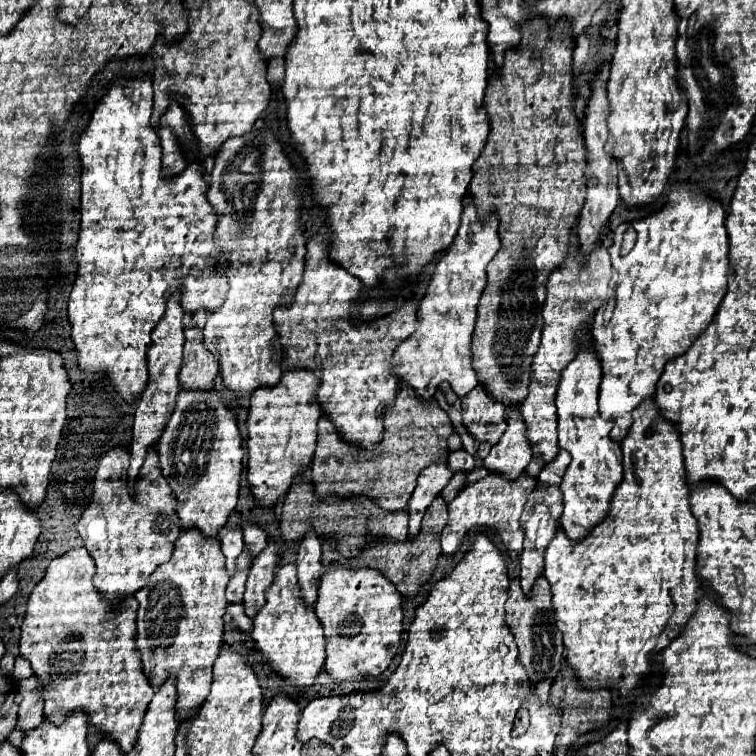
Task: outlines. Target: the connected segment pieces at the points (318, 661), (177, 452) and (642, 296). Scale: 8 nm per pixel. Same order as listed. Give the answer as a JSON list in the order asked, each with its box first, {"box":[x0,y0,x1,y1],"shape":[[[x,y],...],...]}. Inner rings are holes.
[{"box":[252,563,326,687],"shape":[[[294,563],[278,569],[272,587],[266,593],[266,605],[254,619],[252,639],[276,675],[290,679],[290,685],[294,687],[316,685],[316,677],[324,669],[326,639],[322,635],[322,625],[314,609],[306,607],[300,599]]]},{"box":[158,389,244,537],"shape":[[[212,389],[178,393],[176,409],[158,441],[158,457],[158,467],[178,501],[176,515],[180,519],[180,529],[200,529],[204,537],[216,537],[218,531],[228,523],[228,517],[238,503],[244,449],[234,413],[222,405],[220,397]]]},{"box":[592,183,728,443],"shape":[[[678,183],[670,191],[668,205],[652,213],[646,219],[634,223],[622,223],[616,227],[612,245],[608,247],[612,259],[612,279],[610,289],[616,297],[614,317],[608,325],[604,325],[602,309],[594,317],[592,337],[594,349],[598,353],[602,365],[602,381],[600,381],[600,415],[602,419],[610,419],[616,431],[610,437],[620,443],[626,437],[632,425],[632,411],[648,397],[654,395],[656,383],[664,371],[664,365],[676,359],[682,351],[690,349],[692,341],[702,333],[710,321],[714,319],[722,297],[726,295],[726,275],[728,275],[728,233],[724,227],[724,209],[718,201],[706,197],[702,191],[694,191],[688,183]],[[628,227],[634,227],[638,233],[636,245],[628,255],[620,255],[622,235]]]}]

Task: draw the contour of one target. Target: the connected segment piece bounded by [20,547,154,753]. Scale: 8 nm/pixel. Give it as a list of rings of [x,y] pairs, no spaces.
[[[84,547],[72,549],[62,557],[50,561],[44,579],[34,587],[28,597],[28,611],[22,623],[20,637],[20,657],[26,659],[38,677],[42,697],[44,697],[44,717],[62,725],[62,721],[72,711],[84,711],[88,715],[90,725],[94,725],[104,737],[110,737],[118,743],[122,753],[130,753],[134,741],[138,739],[138,729],[144,721],[148,703],[154,697],[154,689],[148,683],[140,653],[134,647],[136,643],[136,609],[138,601],[134,597],[126,599],[120,611],[110,611],[110,605],[96,593],[92,585],[94,577],[94,561]]]

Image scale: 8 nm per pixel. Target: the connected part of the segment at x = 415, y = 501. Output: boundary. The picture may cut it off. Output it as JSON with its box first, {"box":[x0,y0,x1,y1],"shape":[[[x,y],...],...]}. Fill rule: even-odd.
{"box":[408,463,452,539],"shape":[[[434,463],[430,467],[426,467],[420,477],[418,477],[418,485],[410,497],[410,505],[408,505],[408,513],[410,513],[410,539],[414,539],[420,533],[420,523],[422,517],[426,513],[426,509],[430,507],[430,503],[434,501],[434,497],[438,497],[442,493],[442,489],[448,485],[448,481],[452,479],[452,471],[448,469],[446,463]]]}

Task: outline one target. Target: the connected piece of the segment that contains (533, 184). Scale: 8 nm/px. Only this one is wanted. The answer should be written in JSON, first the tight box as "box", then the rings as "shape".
{"box":[470,19,586,407],"shape":[[[542,19],[530,21],[524,27],[524,41],[522,41],[522,49],[516,51],[508,51],[506,59],[504,59],[504,67],[498,71],[494,71],[490,83],[488,83],[488,91],[486,91],[486,111],[490,115],[490,123],[492,123],[492,131],[488,137],[488,143],[482,151],[482,155],[478,157],[478,161],[474,163],[474,179],[470,183],[470,193],[474,197],[474,205],[480,211],[480,215],[484,215],[486,211],[494,211],[494,215],[498,217],[500,225],[498,225],[498,235],[502,241],[500,251],[496,253],[496,257],[490,261],[488,265],[488,287],[484,289],[480,303],[478,303],[478,321],[476,321],[476,335],[474,335],[474,343],[472,343],[472,365],[474,371],[478,373],[478,383],[486,389],[486,393],[490,393],[490,397],[498,403],[504,405],[512,405],[518,407],[522,405],[522,401],[526,399],[528,393],[528,385],[530,385],[530,369],[532,369],[532,357],[538,351],[540,345],[540,331],[542,331],[542,305],[546,301],[546,281],[550,277],[550,273],[554,269],[558,269],[558,265],[562,265],[562,261],[566,261],[566,253],[570,249],[570,233],[580,217],[582,211],[582,197],[586,197],[586,179],[584,179],[584,167],[586,167],[586,147],[584,147],[584,137],[580,133],[580,121],[574,113],[574,91],[572,91],[572,53],[574,53],[574,41],[570,39],[570,25],[566,21],[560,21],[554,29],[548,29],[548,23]]]}

